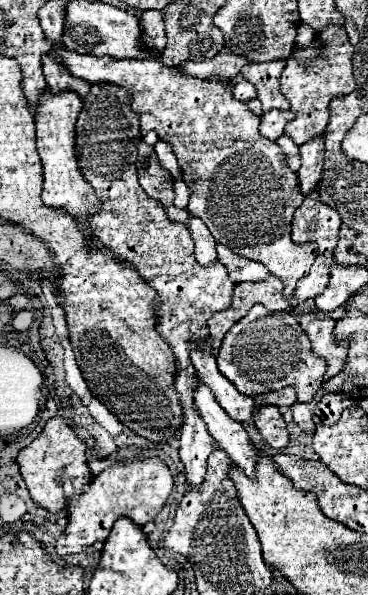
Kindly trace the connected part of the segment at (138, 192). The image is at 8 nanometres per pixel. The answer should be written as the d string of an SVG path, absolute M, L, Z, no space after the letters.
M95 83L91 85L91 91L83 103L83 109L77 119L77 157L79 157L79 167L83 171L83 177L93 185L97 197L101 199L101 211L97 215L91 215L89 227L93 229L95 237L99 243L113 251L119 261L127 261L135 271L139 271L139 277L149 283L161 297L159 305L159 323L157 331L159 335L169 343L173 349L179 371L175 379L175 389L181 395L181 405L183 405L183 427L181 427L181 449L179 449L179 459L185 465L185 477L189 487L199 487L205 479L205 469L207 469L207 459L211 451L215 449L215 439L211 439L207 425L203 423L199 411L195 411L193 403L193 391L195 391L195 379L197 373L191 363L191 341L207 341L207 319L211 319L215 313L225 311L231 305L231 293L233 293L233 281L227 275L227 269L221 261L217 261L213 267L201 267L195 257L193 257L193 239L191 233L185 225L173 223L167 219L165 209L159 201L147 197L147 193L141 189L137 181L137 143L141 139L139 131L139 115L131 111L131 99L123 87L115 87L109 83Z

